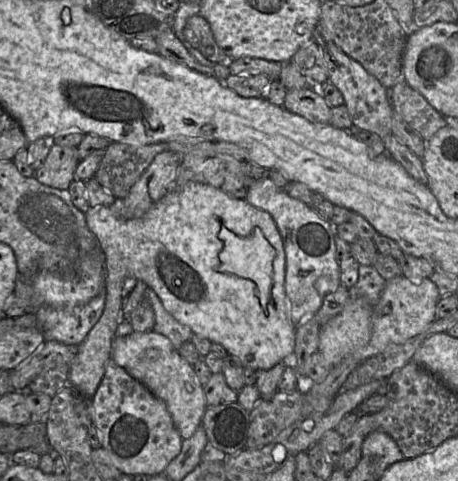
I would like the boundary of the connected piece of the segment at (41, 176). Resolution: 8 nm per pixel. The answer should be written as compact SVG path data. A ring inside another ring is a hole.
M53 145L44 164L35 171L34 177L45 186L68 190L76 179L75 170L79 162L77 148Z

